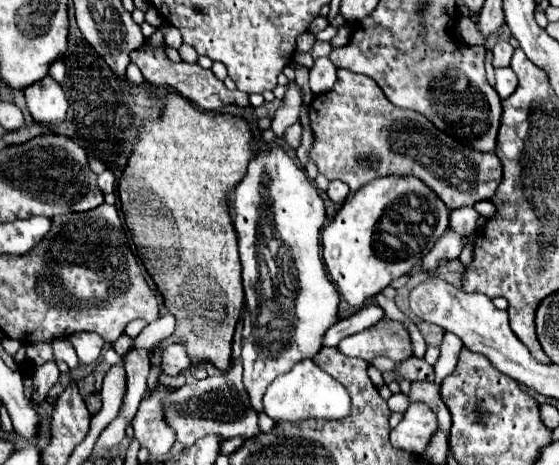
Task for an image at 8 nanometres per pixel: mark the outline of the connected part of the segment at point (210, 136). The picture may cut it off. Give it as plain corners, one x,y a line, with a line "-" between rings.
168,93
162,101
160,115
142,123
140,135
132,145
132,155
118,181
122,213
138,255
158,285
168,311
176,317
176,331
164,341
164,347
182,343
196,357
196,365
210,361
222,371
226,371
224,365
228,365
228,353
232,349
232,329
244,307
238,239
228,215
226,195
240,183
248,161
254,157
250,139
248,123
242,117
202,111
182,95

